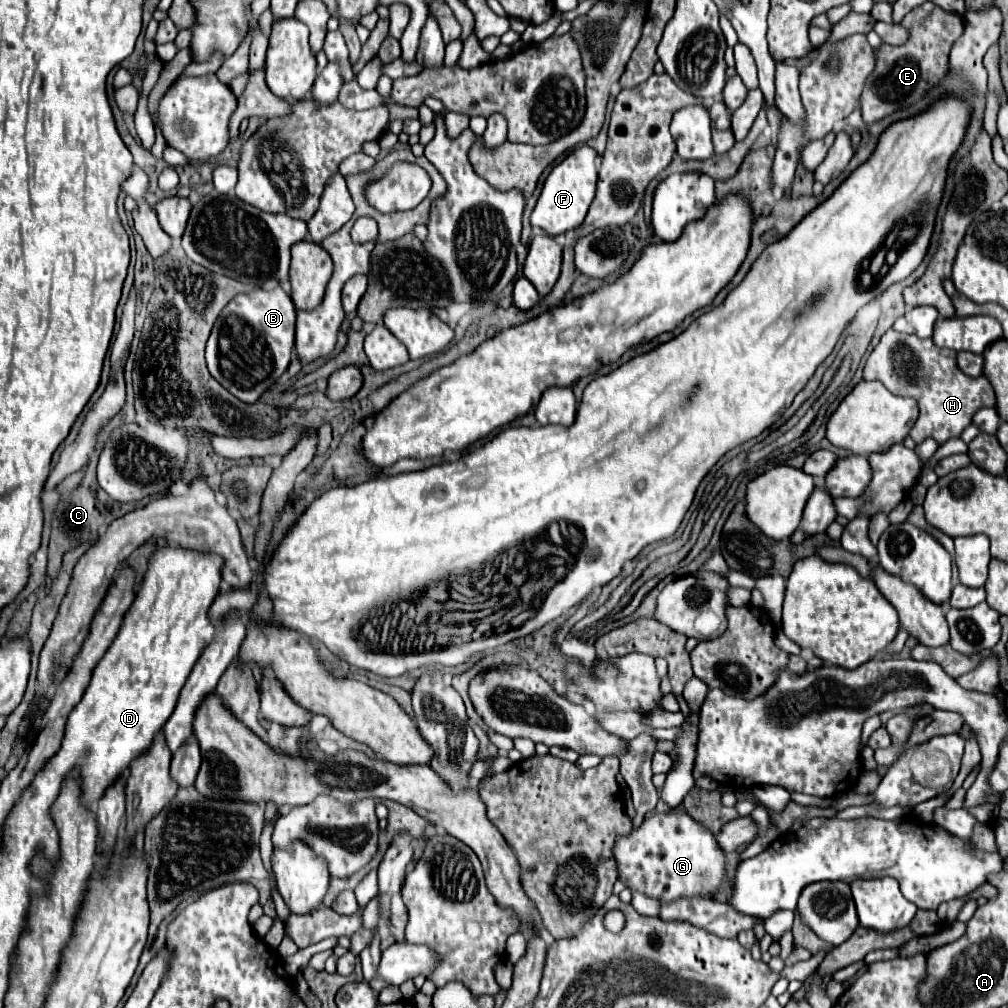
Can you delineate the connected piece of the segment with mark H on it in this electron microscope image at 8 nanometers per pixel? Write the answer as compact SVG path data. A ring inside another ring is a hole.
M889 329L879 345L871 351L865 367L865 381L881 381L893 395L913 397L919 405L919 419L911 429L911 439L919 445L925 439L935 439L937 445L953 437L961 437L963 429L971 425L975 411L995 407L995 393L991 383L981 377L967 377L955 361L955 351L941 349L933 339L919 339Z

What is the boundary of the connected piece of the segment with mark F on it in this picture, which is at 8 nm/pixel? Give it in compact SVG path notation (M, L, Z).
M581 145L575 151L571 151L559 165L555 165L553 171L549 173L543 191L537 199L537 205L531 213L531 225L541 227L551 237L577 229L583 223L589 205L595 197L595 185L597 185L597 151L587 145Z

